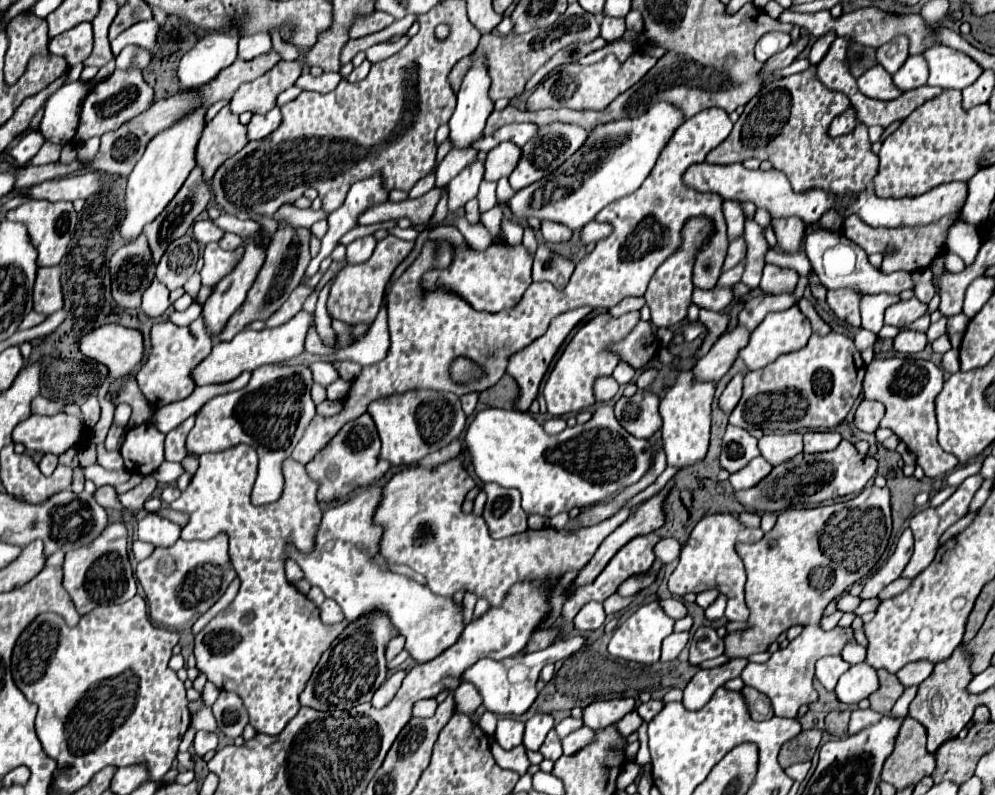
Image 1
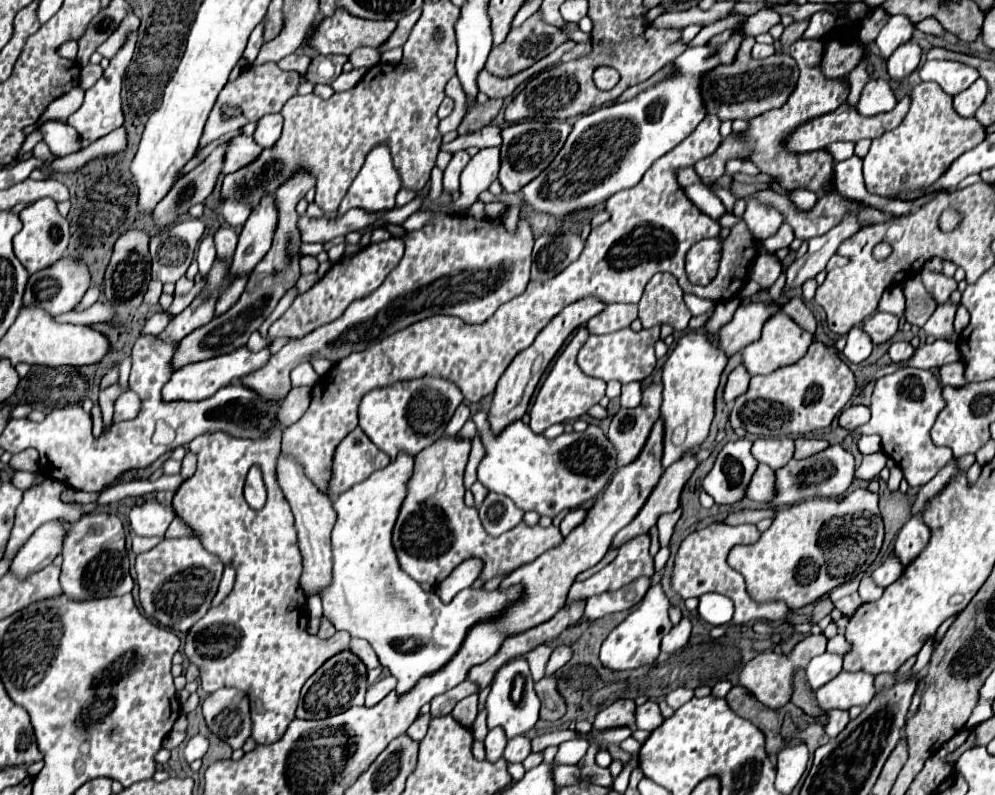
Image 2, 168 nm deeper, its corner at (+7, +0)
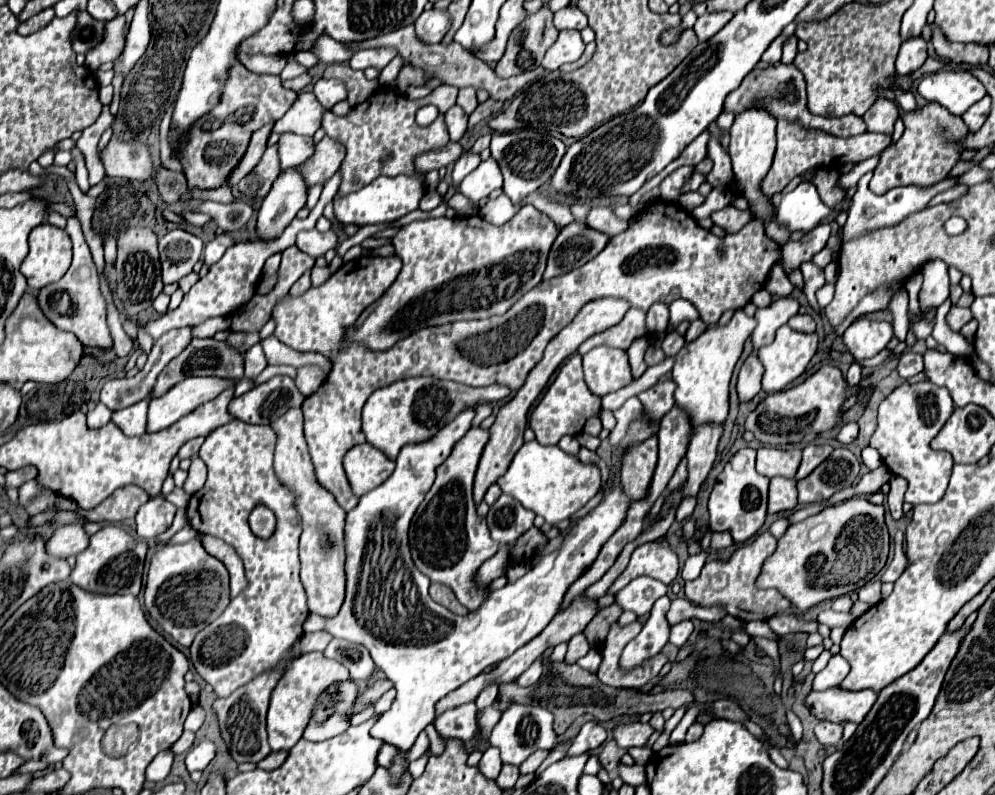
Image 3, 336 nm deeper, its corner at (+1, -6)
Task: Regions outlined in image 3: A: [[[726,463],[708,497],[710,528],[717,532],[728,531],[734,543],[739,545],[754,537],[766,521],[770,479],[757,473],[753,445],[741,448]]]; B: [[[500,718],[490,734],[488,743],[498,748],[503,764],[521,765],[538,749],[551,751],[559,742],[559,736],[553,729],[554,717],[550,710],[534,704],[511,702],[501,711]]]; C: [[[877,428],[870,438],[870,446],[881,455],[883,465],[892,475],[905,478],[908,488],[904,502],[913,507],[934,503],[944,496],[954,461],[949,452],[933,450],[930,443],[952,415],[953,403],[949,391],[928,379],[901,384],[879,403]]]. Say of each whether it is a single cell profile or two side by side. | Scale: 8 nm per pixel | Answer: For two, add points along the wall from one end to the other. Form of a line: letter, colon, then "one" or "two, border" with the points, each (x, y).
A: one
B: one
C: one

